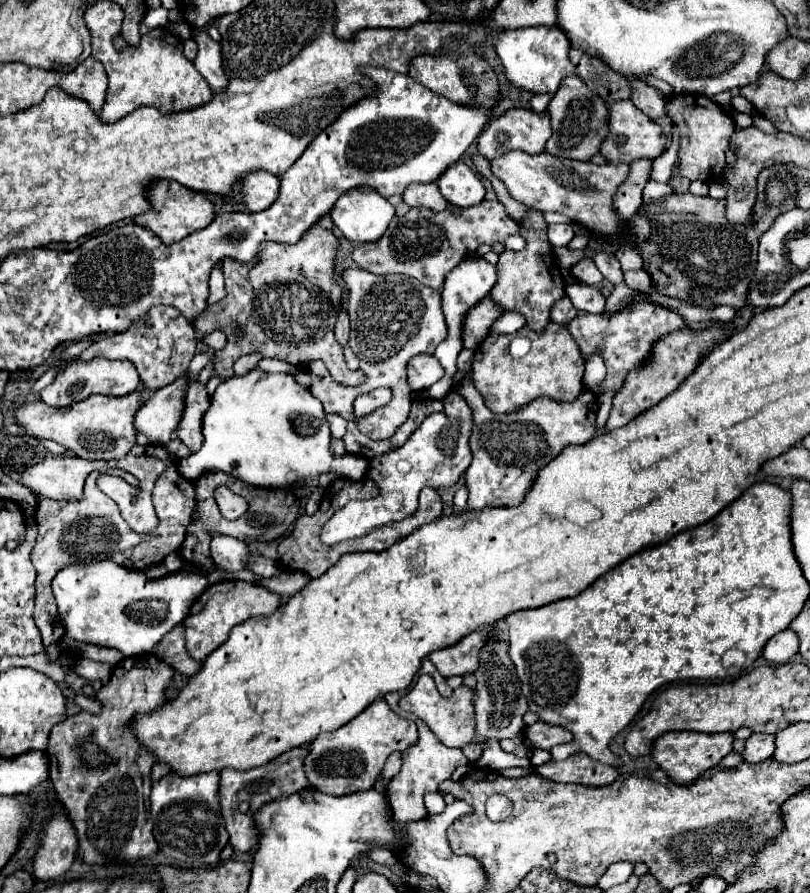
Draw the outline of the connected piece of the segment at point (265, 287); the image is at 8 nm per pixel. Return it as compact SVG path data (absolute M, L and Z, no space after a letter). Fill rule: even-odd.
M312 225L294 245L264 241L260 245L258 259L250 263L238 263L234 259L222 261L226 297L210 305L192 323L202 335L208 335L216 329L226 335L226 345L212 355L214 371L222 379L232 377L232 365L236 359L248 353L260 353L264 357L276 357L292 365L320 359L326 363L336 383L360 385L364 381L362 371L350 371L346 367L342 347L338 347L338 341L334 339L336 317L342 309L342 287L332 279L336 251L338 239L334 233L322 229L320 225ZM234 323L240 323L244 331L236 339L232 339Z

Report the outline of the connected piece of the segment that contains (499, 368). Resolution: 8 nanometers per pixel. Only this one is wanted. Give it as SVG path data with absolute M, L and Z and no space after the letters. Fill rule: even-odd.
M548 323L542 333L534 333L528 325L522 327L516 335L496 335L490 333L482 345L474 351L472 359L472 381L482 395L486 407L494 413L510 413L530 403L534 397L550 397L556 401L574 401L578 393L584 389L582 385L584 361L580 357L578 345L566 327L558 323ZM524 335L530 339L530 351L514 359L508 353L508 345L514 337Z

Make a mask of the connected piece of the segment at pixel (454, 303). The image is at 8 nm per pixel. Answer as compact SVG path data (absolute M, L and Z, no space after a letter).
M476 255L466 257L466 261L460 261L446 275L446 281L444 281L444 287L442 287L442 309L444 309L444 317L446 317L446 325L448 325L448 337L436 347L436 353L434 353L434 357L444 367L444 377L434 387L428 389L428 395L432 399L444 399L446 393L450 393L452 377L456 373L456 357L462 351L462 325L464 325L464 319L466 319L468 311L490 293L494 283L496 283L496 265L492 265L484 257L476 257Z

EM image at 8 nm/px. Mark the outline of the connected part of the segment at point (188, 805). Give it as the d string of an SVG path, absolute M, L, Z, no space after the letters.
M218 771L182 777L168 773L152 783L150 817L154 821L154 837L160 851L188 867L210 867L220 859L220 851L228 843L228 833L220 813L220 775Z

